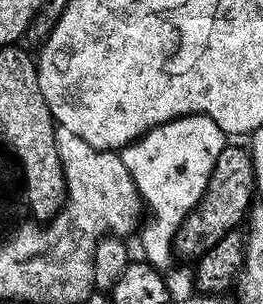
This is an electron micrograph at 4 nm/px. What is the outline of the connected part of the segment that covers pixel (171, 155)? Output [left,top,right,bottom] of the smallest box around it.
[120,115,228,269]

